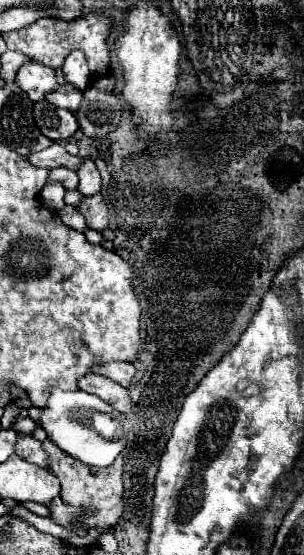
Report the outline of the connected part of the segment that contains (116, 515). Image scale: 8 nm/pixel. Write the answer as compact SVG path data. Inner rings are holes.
M49 438L43 442L43 448L47 450L49 460L51 460L49 470L61 480L61 492L49 504L51 518L55 522L59 522L61 526L71 528L71 530L95 528L97 532L103 532L105 528L115 526L117 520L121 518L123 510L125 510L125 502L123 502L123 494L125 494L123 460L117 460L109 468L95 468L95 466L85 466L83 462L69 458L61 450L57 450L57 446L53 446L53 442L49 442Z

